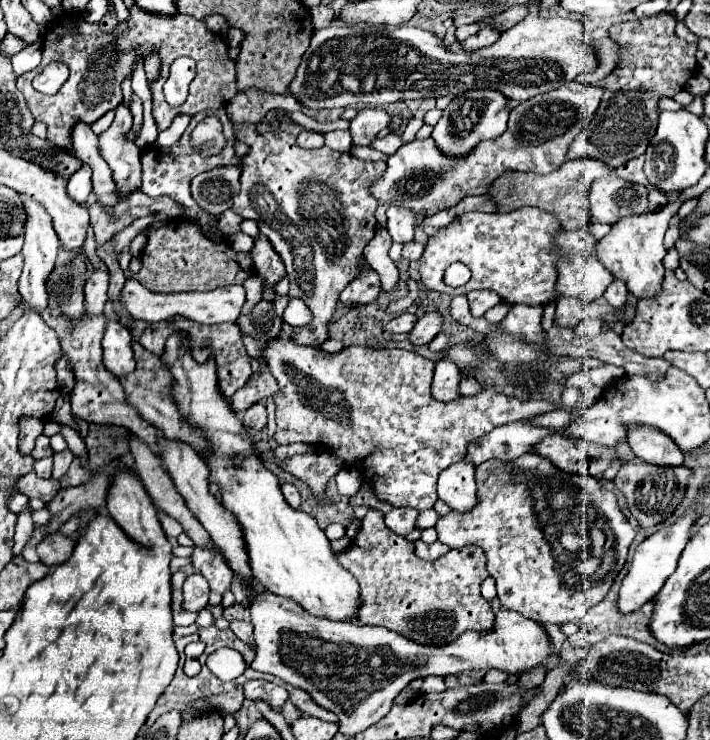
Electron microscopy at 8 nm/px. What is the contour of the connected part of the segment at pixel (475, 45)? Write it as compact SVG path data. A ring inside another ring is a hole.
M484 27L484 29L480 29L476 35L468 37L468 39L464 41L464 47L472 49L472 51L474 51L474 49L480 49L480 47L488 47L488 45L492 45L492 43L498 39L498 35L500 35L498 29Z

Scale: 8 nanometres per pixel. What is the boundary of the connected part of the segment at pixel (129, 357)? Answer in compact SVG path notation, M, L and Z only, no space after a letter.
M110 321L102 339L102 361L108 371L116 377L128 375L136 369L134 353L132 353L132 335L126 327L120 327L118 321Z

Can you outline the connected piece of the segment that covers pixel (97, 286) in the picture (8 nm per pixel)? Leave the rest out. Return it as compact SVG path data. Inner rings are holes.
M96 269L84 285L86 315L100 315L100 311L104 311L104 305L108 301L106 291L108 291L108 273L104 269Z

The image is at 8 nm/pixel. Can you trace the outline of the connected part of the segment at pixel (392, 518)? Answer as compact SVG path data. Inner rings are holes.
M392 509L388 515L384 515L384 521L386 527L396 535L408 535L410 531L414 531L416 517L418 513L412 509Z

